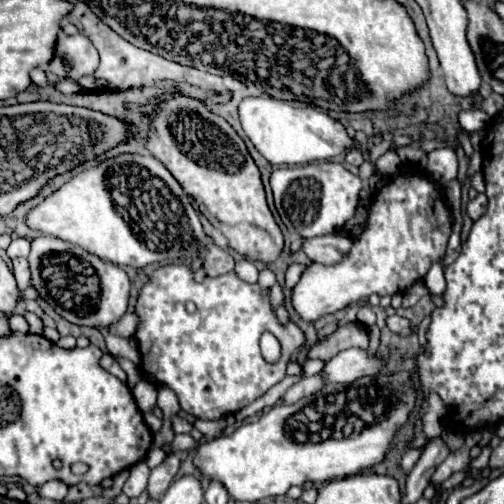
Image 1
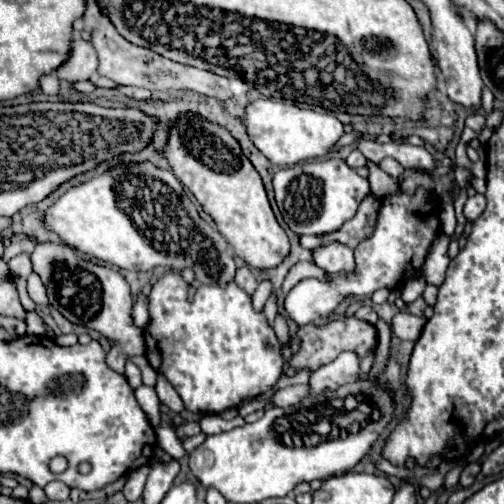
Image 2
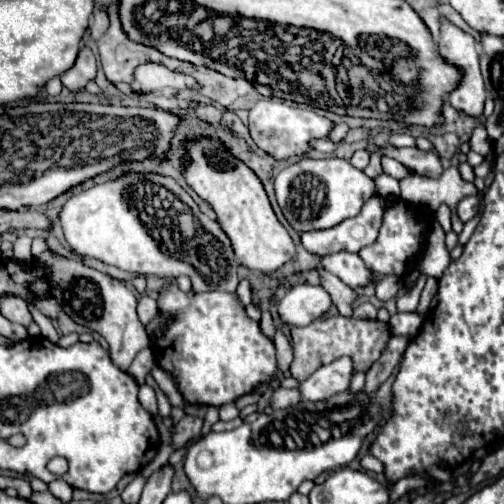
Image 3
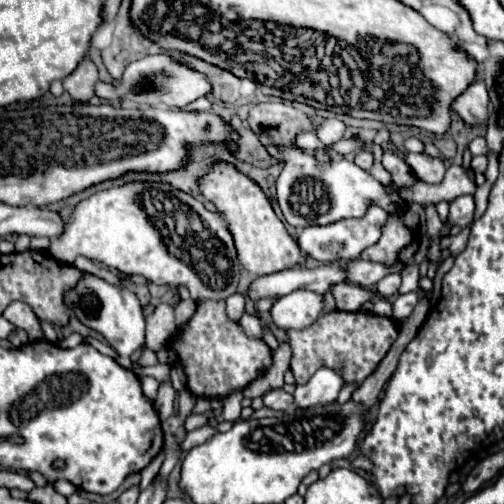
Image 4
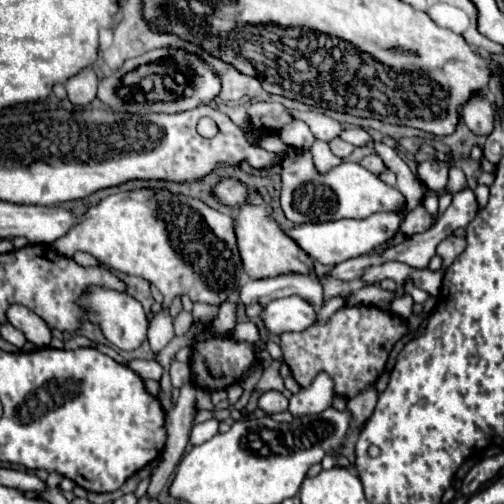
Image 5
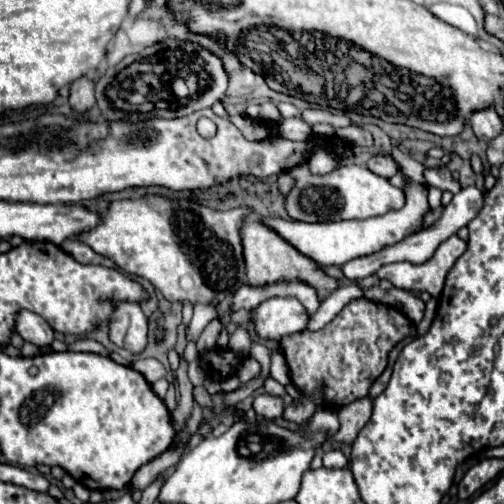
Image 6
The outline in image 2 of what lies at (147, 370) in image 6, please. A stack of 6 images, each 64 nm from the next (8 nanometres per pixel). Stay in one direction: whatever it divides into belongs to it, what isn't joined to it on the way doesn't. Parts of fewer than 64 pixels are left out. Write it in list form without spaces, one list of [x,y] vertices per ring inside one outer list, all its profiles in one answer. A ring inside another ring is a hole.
[[[158,376],[156,392],[158,392],[160,402],[162,402],[164,406],[168,406],[168,410],[172,410],[172,412],[182,412],[182,410],[184,410],[184,404],[182,404],[178,392],[172,388],[172,384],[170,384],[164,376]]]

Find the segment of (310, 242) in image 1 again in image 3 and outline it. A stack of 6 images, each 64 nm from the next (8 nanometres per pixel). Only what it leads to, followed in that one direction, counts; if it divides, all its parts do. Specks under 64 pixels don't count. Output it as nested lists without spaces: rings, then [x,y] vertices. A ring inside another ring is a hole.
[[[334,252],[334,254],[322,256],[320,264],[324,270],[338,276],[350,288],[358,288],[358,286],[364,286],[370,282],[370,272],[358,254]]]

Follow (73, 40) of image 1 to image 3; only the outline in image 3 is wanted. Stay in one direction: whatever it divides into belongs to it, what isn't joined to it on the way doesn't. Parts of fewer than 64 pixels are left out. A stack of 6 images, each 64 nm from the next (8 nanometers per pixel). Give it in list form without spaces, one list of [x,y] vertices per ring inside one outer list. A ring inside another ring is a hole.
[[[82,44],[74,66],[72,66],[68,72],[60,74],[60,80],[62,80],[62,84],[64,84],[66,88],[70,88],[70,90],[82,90],[86,82],[94,80],[96,68],[98,68],[98,66],[96,66],[96,56],[94,56],[94,52],[92,52],[86,44]]]

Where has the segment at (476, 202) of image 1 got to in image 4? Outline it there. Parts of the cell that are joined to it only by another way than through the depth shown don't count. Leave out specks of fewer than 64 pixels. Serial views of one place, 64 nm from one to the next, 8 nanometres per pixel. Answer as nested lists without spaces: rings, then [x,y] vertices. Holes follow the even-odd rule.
[[[460,196],[450,204],[450,218],[448,218],[448,226],[442,228],[442,236],[448,234],[450,226],[458,222],[460,228],[468,226],[472,222],[474,216],[474,196]]]

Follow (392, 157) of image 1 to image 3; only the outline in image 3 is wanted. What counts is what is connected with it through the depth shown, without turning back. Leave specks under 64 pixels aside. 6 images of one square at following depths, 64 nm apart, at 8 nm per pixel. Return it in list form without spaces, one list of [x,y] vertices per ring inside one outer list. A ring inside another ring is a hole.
[[[382,158],[382,170],[386,172],[386,174],[390,174],[392,178],[404,178],[406,174],[408,174],[408,168],[404,168],[398,160],[394,160],[394,158]]]

